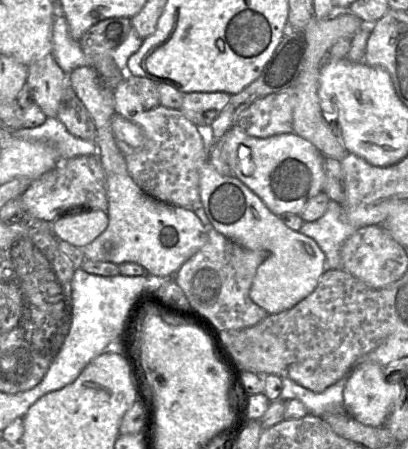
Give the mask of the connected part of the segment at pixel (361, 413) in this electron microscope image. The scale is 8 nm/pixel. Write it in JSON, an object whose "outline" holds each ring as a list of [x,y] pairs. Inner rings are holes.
{"outline":[[[367,360],[360,362],[350,371],[343,391],[344,406],[349,415],[360,423],[371,427],[384,426],[390,409],[391,386],[385,380],[384,367]]]}

